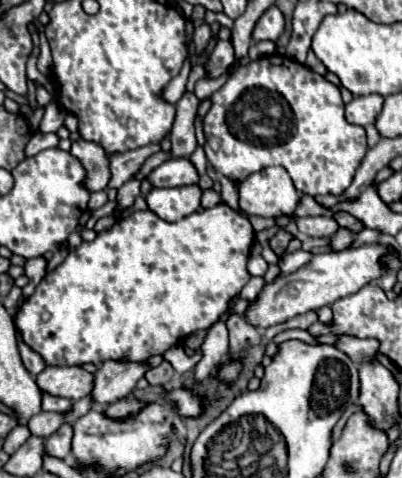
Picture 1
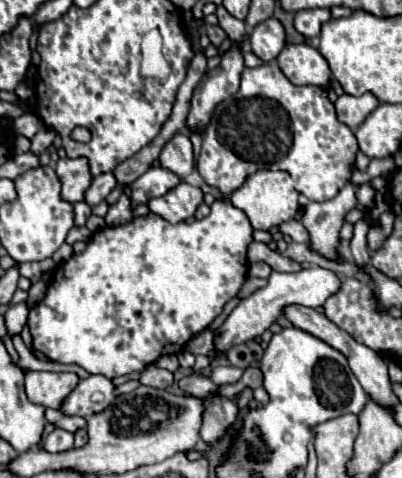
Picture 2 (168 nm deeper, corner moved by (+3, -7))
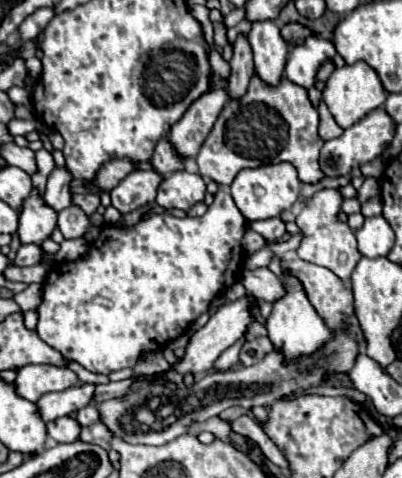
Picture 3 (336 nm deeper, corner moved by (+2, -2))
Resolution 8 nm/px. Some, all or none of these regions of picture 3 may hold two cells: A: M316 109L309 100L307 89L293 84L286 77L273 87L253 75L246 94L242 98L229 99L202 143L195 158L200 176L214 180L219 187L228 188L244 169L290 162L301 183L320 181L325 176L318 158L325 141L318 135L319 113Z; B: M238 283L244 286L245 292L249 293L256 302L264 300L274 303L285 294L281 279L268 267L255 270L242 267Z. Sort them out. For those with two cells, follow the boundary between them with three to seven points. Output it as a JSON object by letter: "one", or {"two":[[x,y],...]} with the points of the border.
{"A":"one","B":"one"}

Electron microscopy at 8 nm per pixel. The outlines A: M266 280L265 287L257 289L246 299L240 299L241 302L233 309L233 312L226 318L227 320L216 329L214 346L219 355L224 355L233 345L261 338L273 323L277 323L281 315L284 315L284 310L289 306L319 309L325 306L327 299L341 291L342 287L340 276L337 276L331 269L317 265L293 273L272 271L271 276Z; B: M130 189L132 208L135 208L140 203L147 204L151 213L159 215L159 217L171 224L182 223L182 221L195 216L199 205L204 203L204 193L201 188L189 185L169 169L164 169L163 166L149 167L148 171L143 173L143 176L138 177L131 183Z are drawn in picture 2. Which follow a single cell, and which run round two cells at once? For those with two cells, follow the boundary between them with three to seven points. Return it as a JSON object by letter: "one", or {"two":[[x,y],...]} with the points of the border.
{"A":"one","B":{"two":[[181,182],[162,195],[152,197],[147,203]]}}

